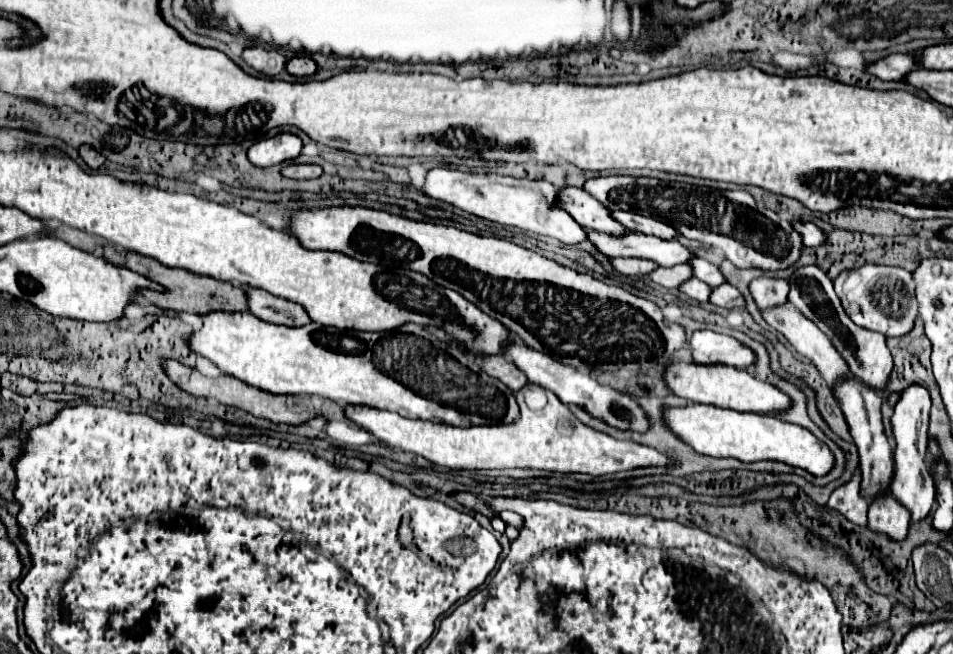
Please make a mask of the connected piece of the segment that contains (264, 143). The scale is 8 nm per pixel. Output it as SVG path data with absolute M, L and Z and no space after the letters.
M278 133L274 137L260 139L248 149L248 159L256 167L272 167L286 159L296 159L302 149L300 137L292 133Z

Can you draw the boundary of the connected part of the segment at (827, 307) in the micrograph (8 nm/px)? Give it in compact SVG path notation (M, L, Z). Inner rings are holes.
M814 265L798 267L790 277L788 301L804 317L814 321L818 325L818 329L822 329L822 333L826 333L826 337L830 337L830 341L836 347L836 351L840 353L840 357L848 363L854 379L858 379L860 383L868 385L870 389L874 389L878 393L882 393L886 389L890 373L892 373L892 365L894 365L892 355L886 345L886 337L882 337L882 333L868 331L868 329L856 325L854 321L850 321L850 317L846 317L846 311L842 309L842 305L834 293L832 281L826 277L826 273L822 273L822 269L814 267Z

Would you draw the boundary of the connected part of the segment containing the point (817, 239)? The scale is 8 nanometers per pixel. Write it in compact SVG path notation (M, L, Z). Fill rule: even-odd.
M794 221L794 227L798 229L798 233L802 235L802 243L806 247L818 247L818 245L824 245L826 241L826 233L814 225L812 221Z

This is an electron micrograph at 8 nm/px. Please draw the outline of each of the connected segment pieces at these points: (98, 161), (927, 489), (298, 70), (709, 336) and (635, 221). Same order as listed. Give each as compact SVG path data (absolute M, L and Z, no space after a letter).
M82 145L78 151L80 151L80 157L86 161L86 165L88 165L88 167L92 167L92 169L102 167L102 163L106 161L106 157L104 157L104 155L100 155L92 145Z
M910 385L908 389L902 391L902 397L896 403L892 415L896 451L894 451L894 477L890 491L910 511L912 521L924 519L930 513L936 497L934 479L930 475L930 465L928 465L928 443L930 443L928 425L930 425L930 395L924 387Z
M302 55L302 57L292 57L286 61L286 71L296 75L296 77L304 77L304 75L314 75L316 71L316 63L308 57L308 55Z
M692 331L686 343L696 363L724 363L746 369L754 361L754 353L730 335L714 331Z
M614 211L612 215L616 221L622 221L622 225L626 225L626 229L630 229L630 231L654 235L660 239L676 239L678 237L678 231L672 225L666 225L652 217L644 217L644 215L630 213L630 211Z

